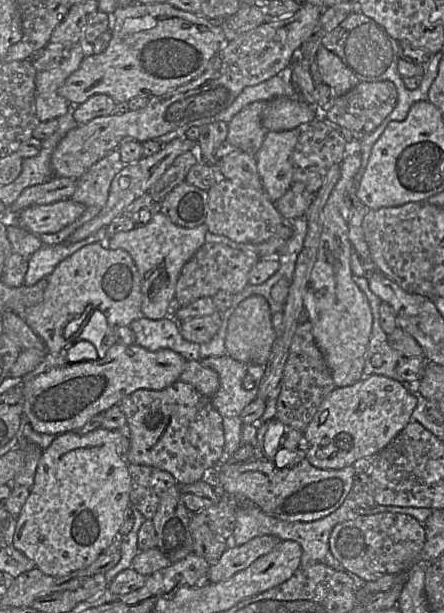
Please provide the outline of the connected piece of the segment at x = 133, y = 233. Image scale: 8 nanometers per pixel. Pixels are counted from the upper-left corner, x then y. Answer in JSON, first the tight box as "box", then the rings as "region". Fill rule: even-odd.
{"box":[101,210,207,320],"region":[[[159,210],[145,225],[138,225],[130,231],[118,232],[106,241],[101,241],[105,248],[124,249],[132,257],[139,276],[142,294],[141,310],[145,317],[159,320],[167,317],[175,302],[175,288],[183,266],[196,251],[205,244],[207,226],[203,223],[195,228],[175,225]]]}

